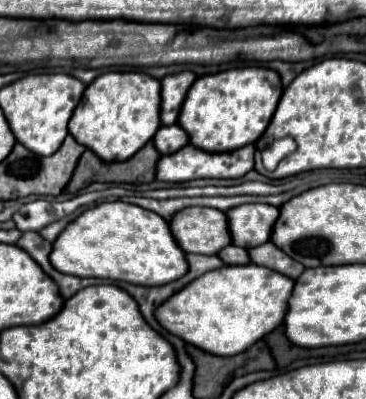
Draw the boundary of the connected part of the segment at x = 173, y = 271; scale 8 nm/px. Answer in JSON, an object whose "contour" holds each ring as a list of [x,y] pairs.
{"contour":[[[100,203],[78,215],[56,237],[50,255],[52,267],[76,277],[98,277],[134,285],[164,285],[188,271],[186,255],[172,239],[168,221],[138,205]]]}

